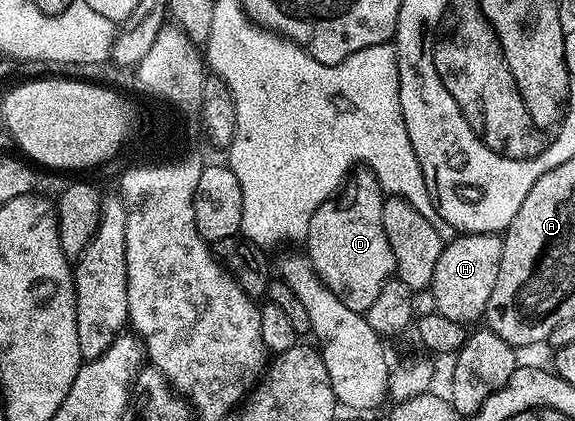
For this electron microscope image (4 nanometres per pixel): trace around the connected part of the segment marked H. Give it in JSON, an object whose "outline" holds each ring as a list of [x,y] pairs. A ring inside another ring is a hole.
{"outline":[[[460,233],[450,239],[433,268],[429,294],[435,297],[434,309],[441,316],[462,324],[470,324],[478,318],[480,321],[487,313],[489,296],[493,296],[493,284],[497,284],[502,251],[503,239],[499,234]]]}

